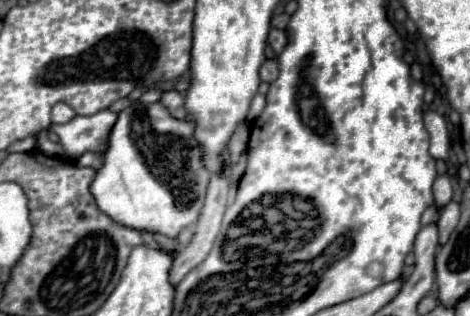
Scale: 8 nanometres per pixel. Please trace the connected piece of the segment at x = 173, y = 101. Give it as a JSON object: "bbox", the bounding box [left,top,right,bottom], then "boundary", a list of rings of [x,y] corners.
{"bbox":[161,91,187,119],"boundary":[[[165,91],[163,97],[161,97],[161,103],[171,111],[173,117],[177,117],[177,119],[185,119],[187,117],[185,97],[179,91]]]}

